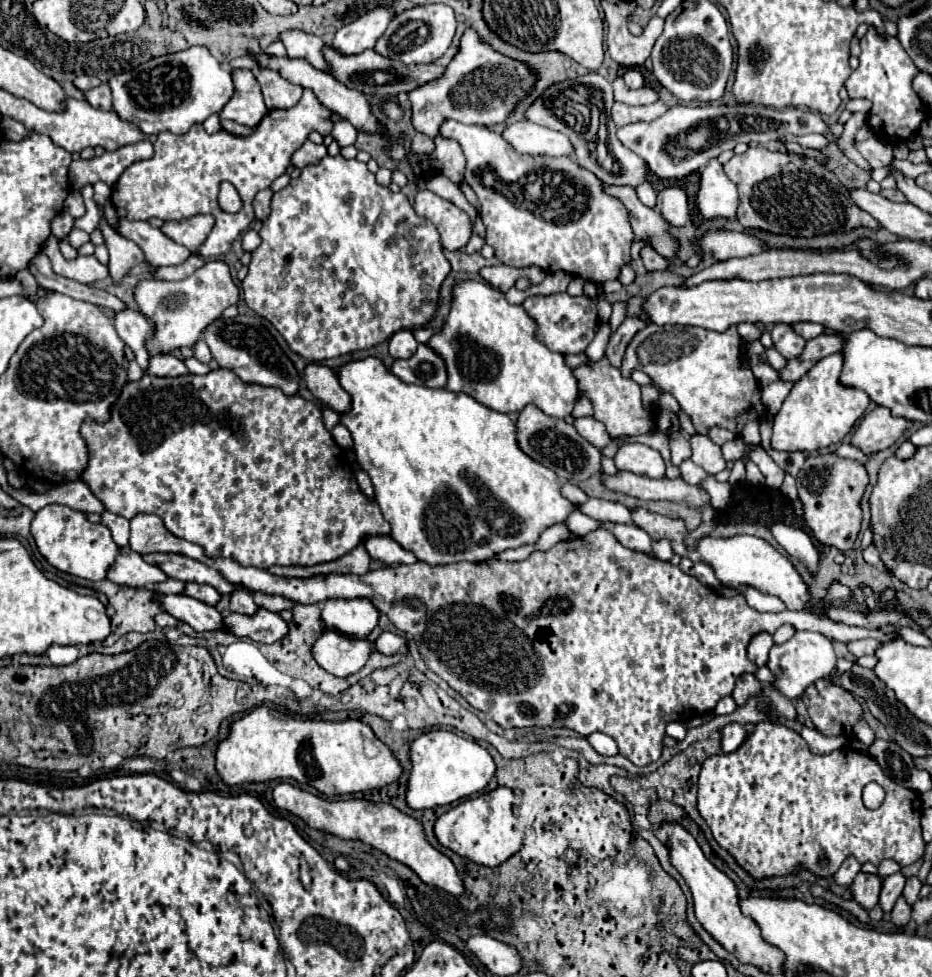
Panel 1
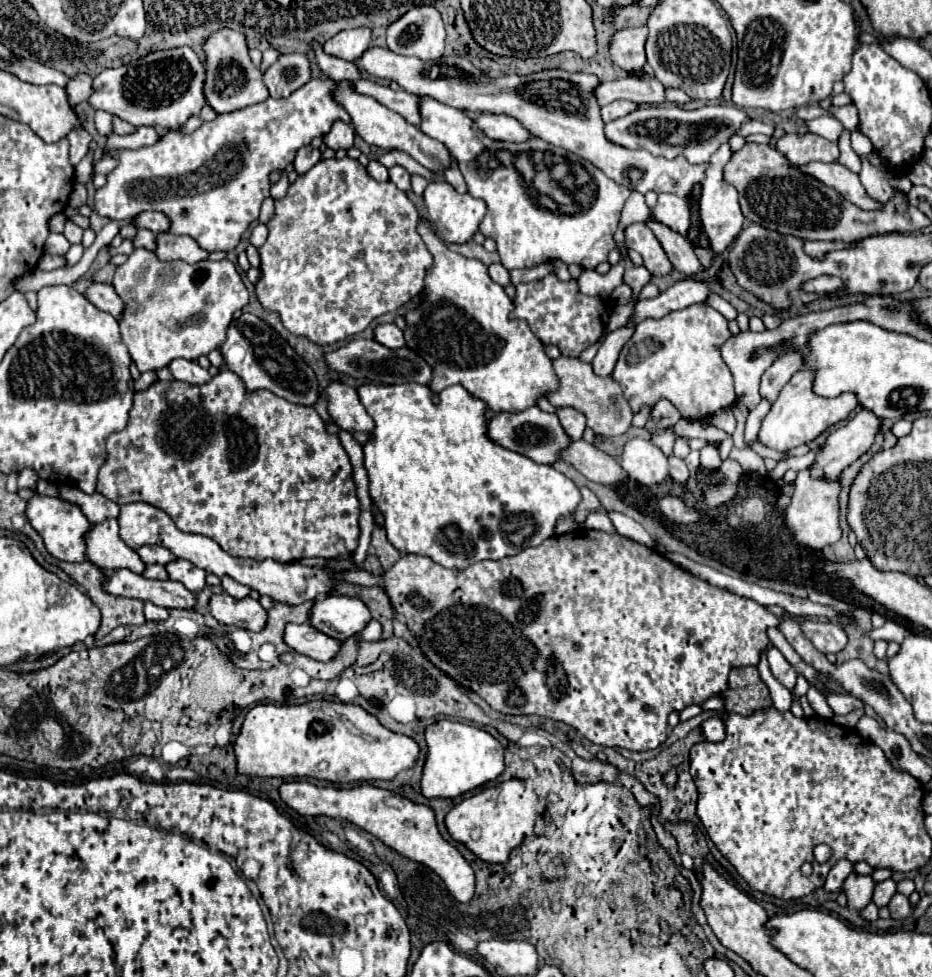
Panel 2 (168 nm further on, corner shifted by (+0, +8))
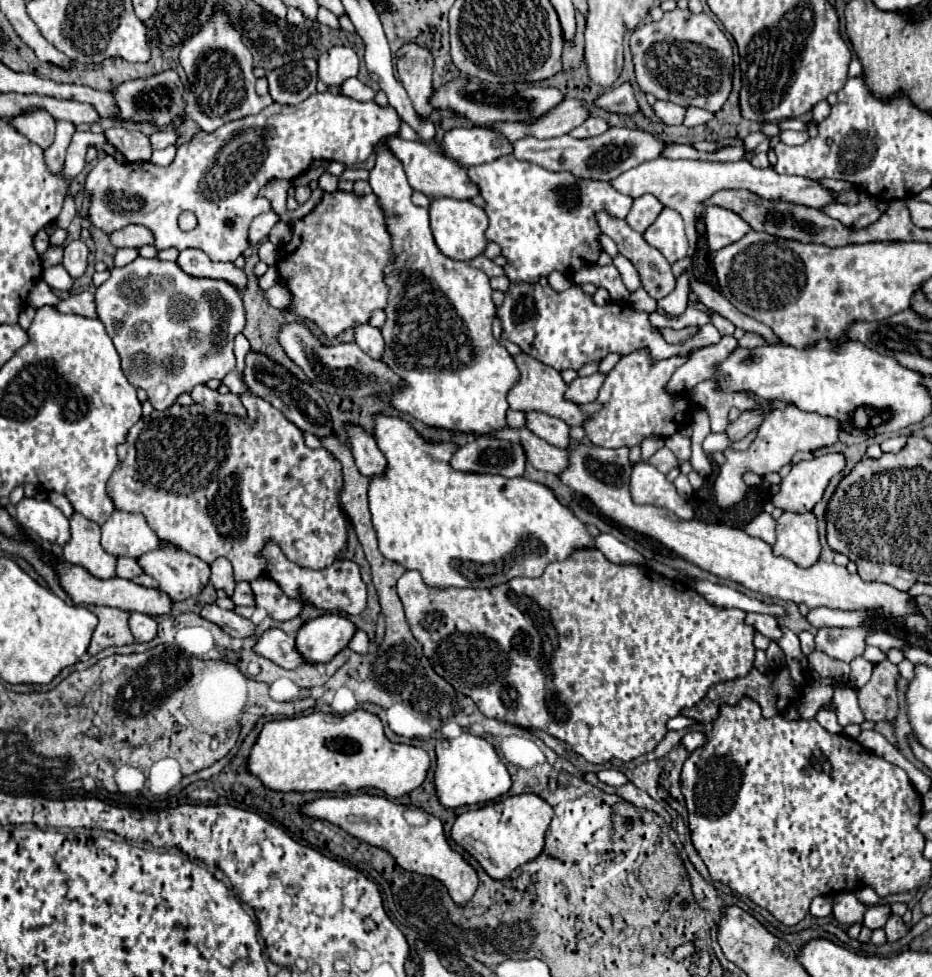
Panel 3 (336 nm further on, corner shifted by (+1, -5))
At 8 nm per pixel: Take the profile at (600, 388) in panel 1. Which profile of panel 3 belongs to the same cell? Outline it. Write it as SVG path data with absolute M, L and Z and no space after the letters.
M520 353L514 357L516 359L516 365L520 369L520 383L508 393L508 403L512 409L520 409L520 411L542 411L542 413L548 413L552 417L558 417L562 421L566 421L570 427L574 425L584 425L584 421L588 417L592 417L592 413L598 413L600 411L600 405L596 403L574 403L574 401L568 401L564 397L566 389L568 389L568 383L564 383L560 371L536 361L534 357L526 355L526 353Z

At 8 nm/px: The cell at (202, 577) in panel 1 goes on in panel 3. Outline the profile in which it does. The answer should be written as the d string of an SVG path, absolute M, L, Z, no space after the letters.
M118 557L116 573L118 573L118 577L122 577L122 579L132 579L132 577L144 573L144 571L140 569L140 565L138 565L136 559L132 559L132 557Z

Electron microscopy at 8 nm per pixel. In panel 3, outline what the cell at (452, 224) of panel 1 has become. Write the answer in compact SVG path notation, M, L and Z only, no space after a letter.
M440 197L430 203L430 229L432 229L434 241L438 249L450 259L470 261L472 257L480 255L488 243L484 237L486 227L488 227L488 215L484 213L482 207L476 207L472 201Z

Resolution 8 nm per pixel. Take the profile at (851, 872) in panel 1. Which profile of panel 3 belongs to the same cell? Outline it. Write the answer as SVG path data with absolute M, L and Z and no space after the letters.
M820 895L812 901L810 905L810 913L814 917L826 917L832 913L832 897L830 895Z

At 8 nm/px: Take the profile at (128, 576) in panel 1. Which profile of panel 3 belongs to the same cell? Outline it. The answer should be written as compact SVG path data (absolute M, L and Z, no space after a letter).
M84 515L70 517L72 539L64 545L64 561L88 569L94 577L116 577L116 557L100 545L100 525L88 521Z

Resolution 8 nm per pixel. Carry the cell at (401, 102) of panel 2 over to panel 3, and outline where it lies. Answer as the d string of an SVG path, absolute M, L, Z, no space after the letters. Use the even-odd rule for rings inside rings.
M326 91L314 93L298 105L272 103L258 115L230 121L212 133L200 131L190 139L190 143L178 147L176 159L168 167L158 167L150 161L122 165L114 161L112 155L104 155L84 183L84 193L94 195L90 205L90 221L94 227L102 229L108 235L130 223L138 223L154 233L156 249L176 247L178 251L182 251L194 247L202 249L212 261L236 261L244 253L244 249L250 247L248 229L252 219L270 209L270 201L258 195L262 185L266 185L270 179L296 179L298 175L308 171L314 159L340 161L344 165L362 163L368 159L382 137L400 131L400 123L402 119L396 109L392 109L392 105L382 107L374 101L356 101L352 97ZM182 211L192 211L198 217L196 229L188 233L180 231L178 215Z

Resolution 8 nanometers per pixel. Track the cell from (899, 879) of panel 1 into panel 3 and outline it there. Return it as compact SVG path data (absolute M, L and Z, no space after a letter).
M870 905L866 909L866 915L864 915L864 923L862 925L870 927L870 929L884 927L888 915L890 915L890 905Z

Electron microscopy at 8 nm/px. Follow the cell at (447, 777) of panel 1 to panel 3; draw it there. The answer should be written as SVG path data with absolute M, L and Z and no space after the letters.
M462 731L462 735L454 739L438 739L436 741L436 771L434 785L438 801L444 807L464 807L474 803L488 803L496 797L504 795L512 781L506 765L500 761L496 749L482 737Z

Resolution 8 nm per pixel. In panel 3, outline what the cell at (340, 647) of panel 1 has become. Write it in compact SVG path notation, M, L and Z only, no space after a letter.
M268 629L256 643L254 651L260 653L262 657L274 661L282 669L296 669L304 663L304 657L300 657L300 653L296 649L294 637L284 633L282 629Z

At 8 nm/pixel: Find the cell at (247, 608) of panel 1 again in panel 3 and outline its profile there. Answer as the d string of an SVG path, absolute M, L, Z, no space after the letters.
M216 559L210 567L212 567L212 577L210 577L212 585L216 589L226 591L226 595L232 597L234 595L234 587L236 587L236 581L232 577L232 565L226 559Z

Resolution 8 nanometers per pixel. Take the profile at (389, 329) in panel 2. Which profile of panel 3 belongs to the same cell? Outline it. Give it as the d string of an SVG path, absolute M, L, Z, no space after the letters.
M358 325L354 331L356 331L356 343L366 355L370 355L372 359L378 359L384 355L386 343L384 343L380 329L376 329L372 325Z

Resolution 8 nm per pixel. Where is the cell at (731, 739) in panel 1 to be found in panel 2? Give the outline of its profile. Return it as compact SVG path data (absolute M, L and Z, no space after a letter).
M709 718L701 724L701 734L707 742L721 742L725 738L725 724L721 718Z

